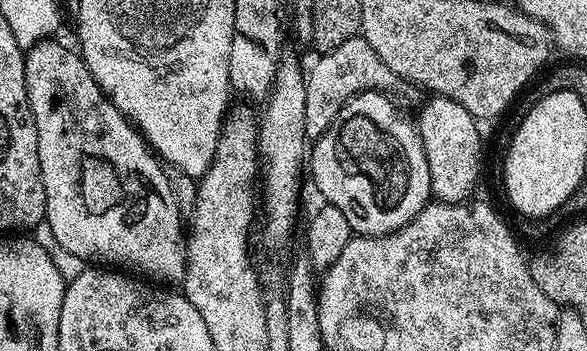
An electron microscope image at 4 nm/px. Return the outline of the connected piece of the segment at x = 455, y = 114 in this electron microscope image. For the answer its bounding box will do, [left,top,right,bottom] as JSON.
[415,97,481,202]

